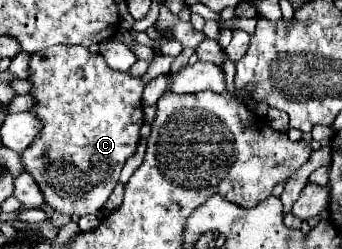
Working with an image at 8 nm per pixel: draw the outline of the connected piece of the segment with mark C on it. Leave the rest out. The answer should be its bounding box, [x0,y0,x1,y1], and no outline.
[20,45,144,215]

